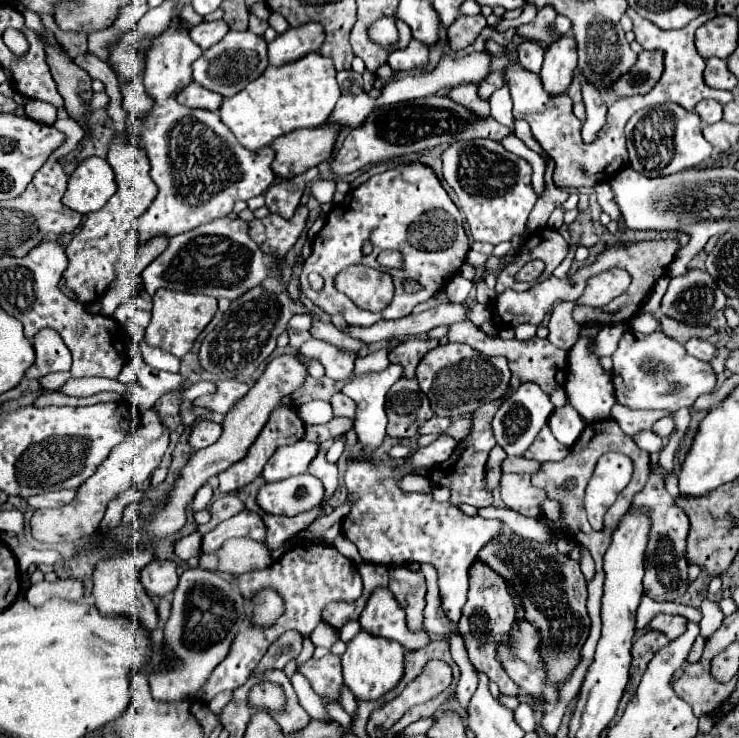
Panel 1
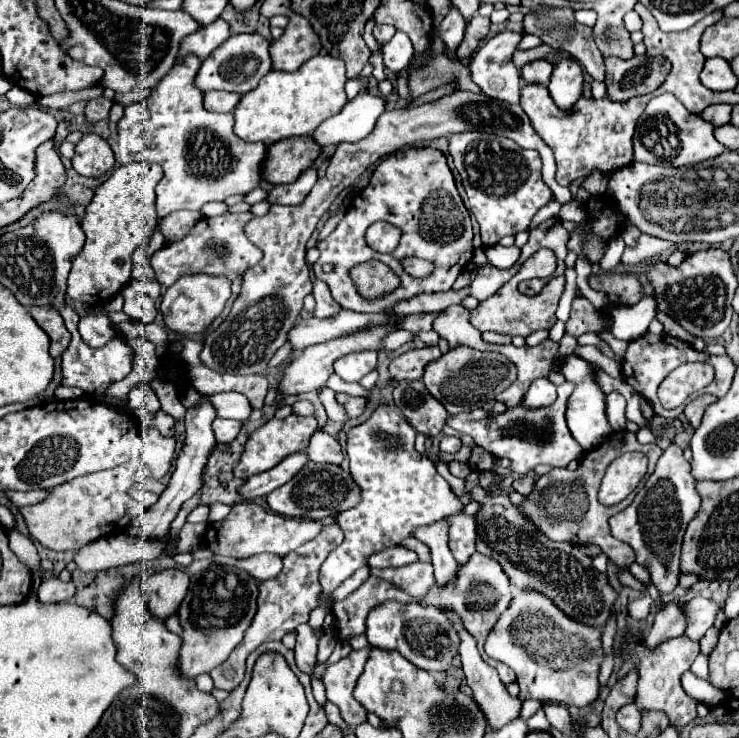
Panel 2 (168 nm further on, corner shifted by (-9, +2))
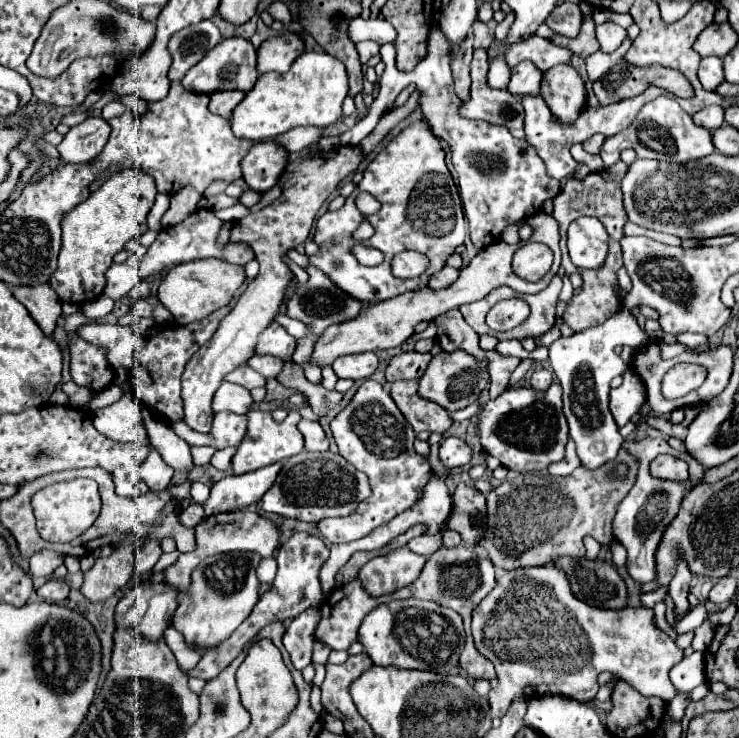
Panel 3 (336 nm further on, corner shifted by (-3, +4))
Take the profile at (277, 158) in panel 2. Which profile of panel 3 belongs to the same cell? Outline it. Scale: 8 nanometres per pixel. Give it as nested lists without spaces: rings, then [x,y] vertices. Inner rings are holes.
[[[258,141],[250,147],[242,161],[242,179],[252,191],[264,193],[280,179],[286,167],[286,157],[288,153],[278,143]]]

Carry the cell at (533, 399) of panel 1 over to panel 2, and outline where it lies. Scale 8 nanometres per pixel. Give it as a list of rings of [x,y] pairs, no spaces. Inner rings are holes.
[[[536,379],[522,399],[522,407],[550,407],[556,399],[556,387],[548,379]]]

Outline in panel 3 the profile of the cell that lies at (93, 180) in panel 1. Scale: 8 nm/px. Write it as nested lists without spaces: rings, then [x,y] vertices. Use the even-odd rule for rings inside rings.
[[[88,117],[80,125],[70,127],[64,141],[58,145],[58,151],[68,163],[92,161],[104,149],[110,131],[110,125],[102,117]]]

